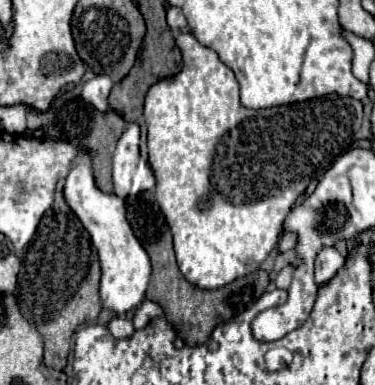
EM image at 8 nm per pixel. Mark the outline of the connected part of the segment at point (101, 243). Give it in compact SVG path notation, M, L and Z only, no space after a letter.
M79 149L73 167L65 179L65 189L63 189L65 201L71 207L71 211L79 217L83 227L89 231L91 241L99 253L101 261L101 301L105 309L111 309L117 315L127 313L129 309L141 305L147 283L151 277L151 263L147 251L141 247L137 241L125 213L125 201L119 199L117 195L103 193L93 179L93 169L91 169L91 155L87 149Z

